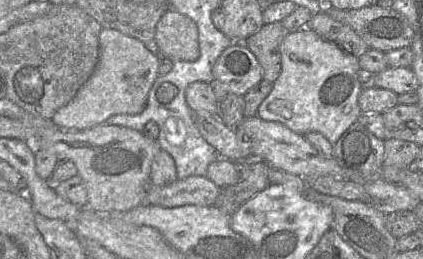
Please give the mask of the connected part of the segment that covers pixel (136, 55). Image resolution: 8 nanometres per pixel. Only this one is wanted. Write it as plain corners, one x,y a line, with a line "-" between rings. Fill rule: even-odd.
102,28
99,59
94,72
74,98
54,113
52,122
61,129
82,130
105,124
112,115
141,113
159,76
159,65
160,55
152,53
139,39
115,29

